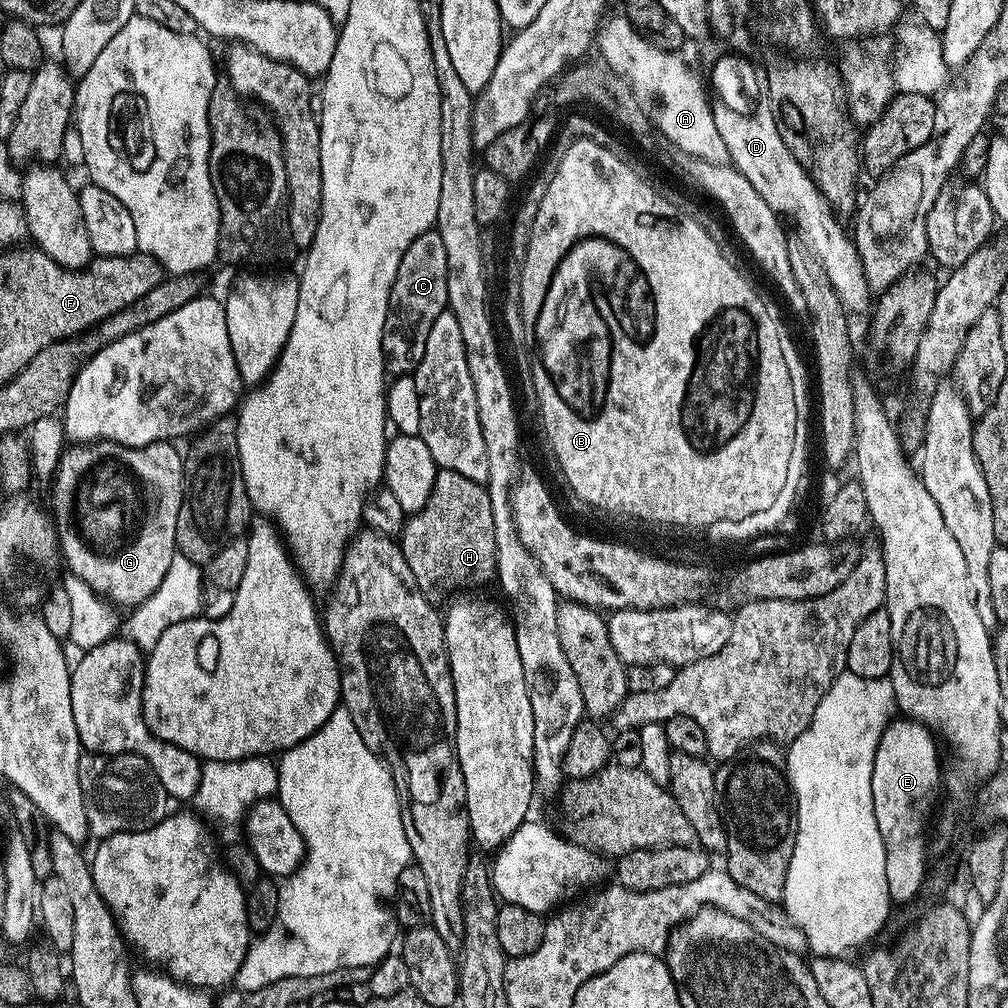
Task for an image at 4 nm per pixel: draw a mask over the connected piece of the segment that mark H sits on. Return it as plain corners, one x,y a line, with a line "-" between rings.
439,469
426,506
405,519
398,543
410,574
426,594
491,581
496,574
496,546
487,487
454,470

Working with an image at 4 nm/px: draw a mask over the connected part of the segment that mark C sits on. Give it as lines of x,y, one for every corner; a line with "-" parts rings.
438,231
423,232
410,242
406,254
402,254
402,262
398,266
398,274
394,278
394,286
390,290
386,322
382,330
382,354
384,370
389,377
410,376
422,362
422,354
426,354
426,338
430,338
430,326
434,326
434,318
445,312
448,306
448,271
446,270
446,246
442,242
442,234

